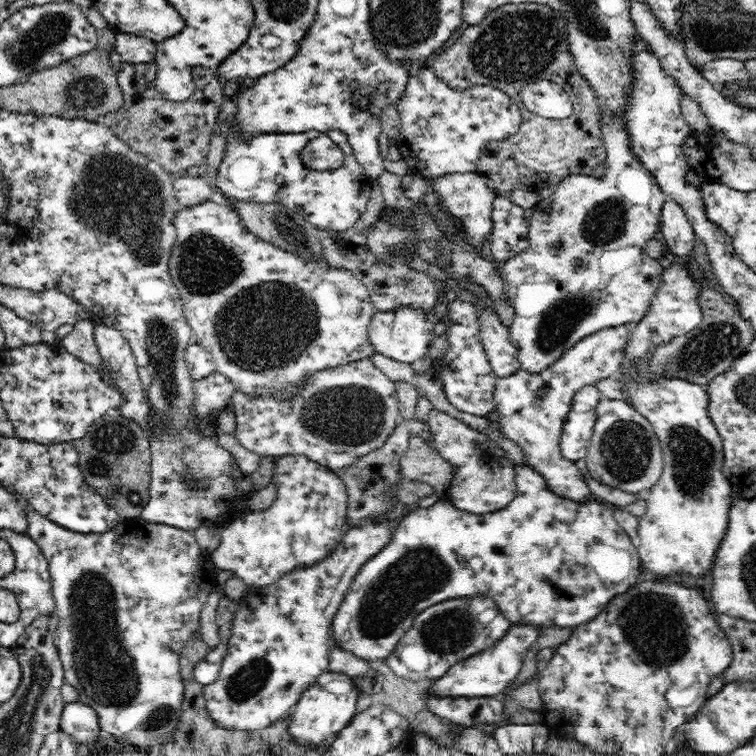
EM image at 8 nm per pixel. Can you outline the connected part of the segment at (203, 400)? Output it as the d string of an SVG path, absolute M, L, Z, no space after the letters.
M214 371L194 384L194 410L202 418L206 418L212 410L220 412L230 406L234 392L236 387L233 386L232 381L218 371Z

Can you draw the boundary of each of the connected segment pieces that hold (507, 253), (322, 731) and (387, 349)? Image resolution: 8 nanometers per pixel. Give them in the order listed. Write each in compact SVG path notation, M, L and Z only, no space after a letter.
M496 196L492 202L493 222L489 241L497 264L528 248L528 228L525 211L505 197Z
M327 670L317 677L316 682L305 690L290 711L288 733L298 745L306 745L310 750L322 741L330 744L337 732L340 732L355 716L358 689L347 673Z
M412 307L398 308L396 312L380 312L372 318L368 328L368 340L373 350L399 363L416 362L427 356L435 338L434 323L424 312Z

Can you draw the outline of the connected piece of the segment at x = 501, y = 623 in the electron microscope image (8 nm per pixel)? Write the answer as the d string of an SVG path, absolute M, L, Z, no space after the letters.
M484 595L433 604L415 616L412 626L387 657L388 667L402 680L436 680L453 664L494 646L506 636L511 626L492 598Z

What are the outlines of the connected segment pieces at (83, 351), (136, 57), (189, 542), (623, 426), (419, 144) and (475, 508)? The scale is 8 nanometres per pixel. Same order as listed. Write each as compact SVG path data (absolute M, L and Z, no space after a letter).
M78 321L66 336L58 339L57 343L76 358L96 368L102 368L104 363L100 360L94 340L94 327L95 324L90 321Z
M116 33L115 50L122 57L123 62L129 64L142 64L154 61L158 44L152 40L130 35L126 33Z
M23 503L24 514L27 516L28 529L26 535L36 542L36 545L44 554L48 563L48 570L51 577L53 599L55 600L54 612L58 615L59 621L56 627L55 645L59 650L59 660L62 661L65 682L74 686L78 691L78 702L91 705L99 713L99 724L101 729L108 734L112 734L118 742L125 745L136 746L143 749L151 749L156 746L174 743L174 730L178 728L183 716L184 689L185 683L180 672L180 658L185 648L186 642L190 640L192 634L199 630L199 618L206 598L218 585L214 579L215 568L210 564L209 554L202 550L196 542L193 532L169 527L166 524L151 524L148 526L140 518L138 520L128 520L120 522L114 530L103 535L81 535L68 531L52 521L42 517L31 505Z
M601 398L595 408L595 413L597 419L587 455L584 457L590 478L624 492L644 495L659 481L664 468L663 450L650 421L624 400Z
M429 67L410 73L402 99L395 108L401 122L398 136L393 142L399 148L401 158L407 162L409 172L424 178L464 172L477 173L478 160L484 146L494 140L506 140L519 134L524 119L519 106L504 91L488 85L472 86L464 91L452 90Z
M436 409L429 412L427 425L431 432L432 446L458 469L447 493L448 501L456 508L464 512L488 513L506 508L516 498L516 464L506 456L504 449L486 437L484 431L478 431Z

